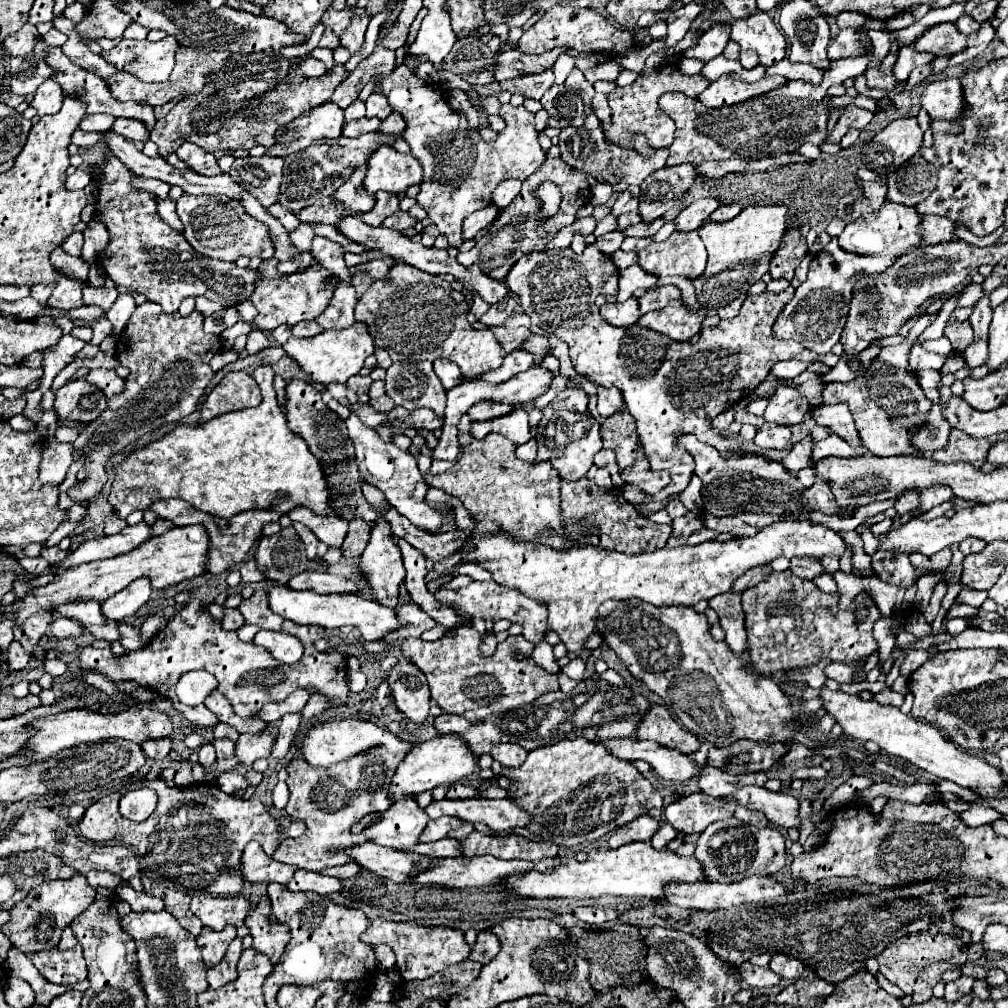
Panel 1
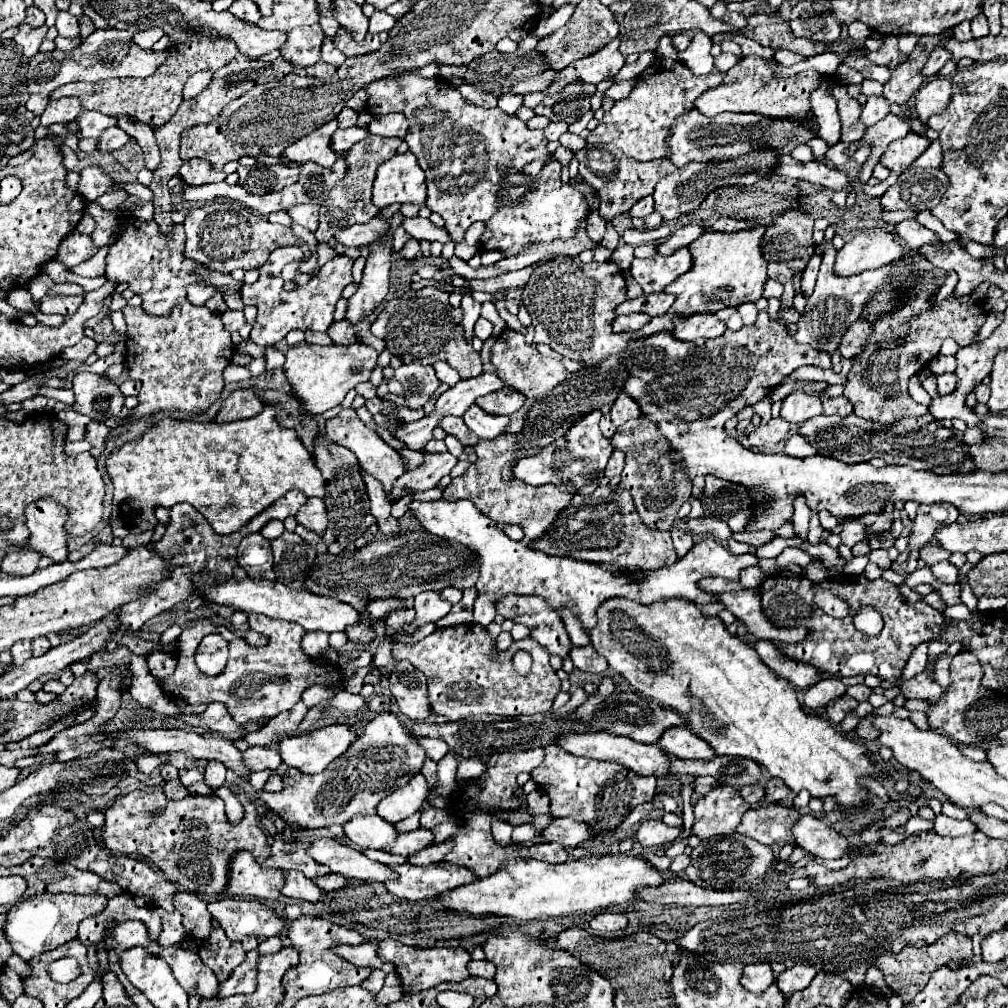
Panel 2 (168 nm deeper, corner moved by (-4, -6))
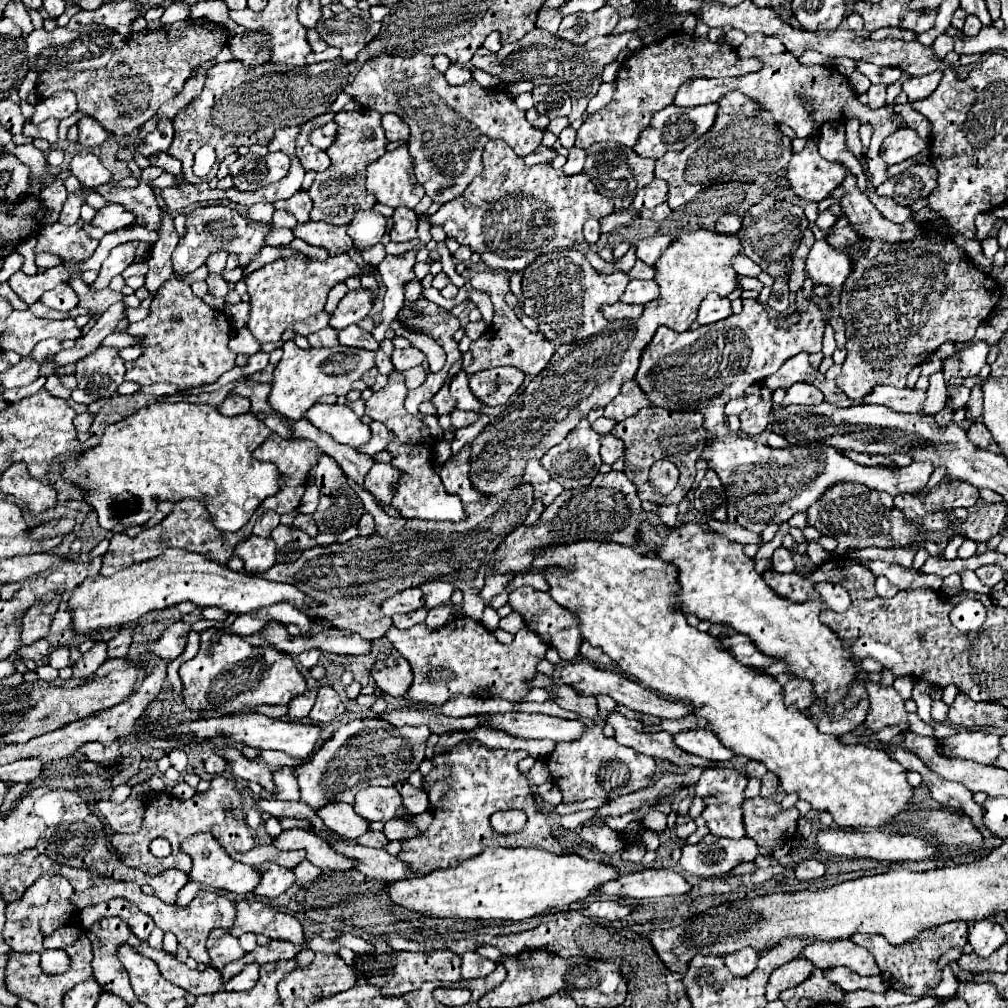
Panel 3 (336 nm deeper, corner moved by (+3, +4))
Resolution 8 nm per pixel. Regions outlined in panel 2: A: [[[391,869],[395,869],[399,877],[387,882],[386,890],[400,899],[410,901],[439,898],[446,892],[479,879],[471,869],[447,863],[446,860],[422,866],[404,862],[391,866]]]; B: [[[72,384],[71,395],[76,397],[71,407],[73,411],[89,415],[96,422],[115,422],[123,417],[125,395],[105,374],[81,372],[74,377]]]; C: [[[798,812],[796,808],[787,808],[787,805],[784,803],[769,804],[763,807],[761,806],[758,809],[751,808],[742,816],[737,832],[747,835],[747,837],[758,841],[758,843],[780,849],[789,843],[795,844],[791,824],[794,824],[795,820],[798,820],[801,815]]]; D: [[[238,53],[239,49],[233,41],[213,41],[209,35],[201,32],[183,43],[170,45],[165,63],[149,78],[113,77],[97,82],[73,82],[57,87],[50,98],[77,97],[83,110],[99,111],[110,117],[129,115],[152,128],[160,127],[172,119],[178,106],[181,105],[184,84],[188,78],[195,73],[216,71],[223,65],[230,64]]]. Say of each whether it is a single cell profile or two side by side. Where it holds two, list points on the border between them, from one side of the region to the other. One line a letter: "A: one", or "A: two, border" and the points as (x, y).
A: one
B: one
C: one
D: one

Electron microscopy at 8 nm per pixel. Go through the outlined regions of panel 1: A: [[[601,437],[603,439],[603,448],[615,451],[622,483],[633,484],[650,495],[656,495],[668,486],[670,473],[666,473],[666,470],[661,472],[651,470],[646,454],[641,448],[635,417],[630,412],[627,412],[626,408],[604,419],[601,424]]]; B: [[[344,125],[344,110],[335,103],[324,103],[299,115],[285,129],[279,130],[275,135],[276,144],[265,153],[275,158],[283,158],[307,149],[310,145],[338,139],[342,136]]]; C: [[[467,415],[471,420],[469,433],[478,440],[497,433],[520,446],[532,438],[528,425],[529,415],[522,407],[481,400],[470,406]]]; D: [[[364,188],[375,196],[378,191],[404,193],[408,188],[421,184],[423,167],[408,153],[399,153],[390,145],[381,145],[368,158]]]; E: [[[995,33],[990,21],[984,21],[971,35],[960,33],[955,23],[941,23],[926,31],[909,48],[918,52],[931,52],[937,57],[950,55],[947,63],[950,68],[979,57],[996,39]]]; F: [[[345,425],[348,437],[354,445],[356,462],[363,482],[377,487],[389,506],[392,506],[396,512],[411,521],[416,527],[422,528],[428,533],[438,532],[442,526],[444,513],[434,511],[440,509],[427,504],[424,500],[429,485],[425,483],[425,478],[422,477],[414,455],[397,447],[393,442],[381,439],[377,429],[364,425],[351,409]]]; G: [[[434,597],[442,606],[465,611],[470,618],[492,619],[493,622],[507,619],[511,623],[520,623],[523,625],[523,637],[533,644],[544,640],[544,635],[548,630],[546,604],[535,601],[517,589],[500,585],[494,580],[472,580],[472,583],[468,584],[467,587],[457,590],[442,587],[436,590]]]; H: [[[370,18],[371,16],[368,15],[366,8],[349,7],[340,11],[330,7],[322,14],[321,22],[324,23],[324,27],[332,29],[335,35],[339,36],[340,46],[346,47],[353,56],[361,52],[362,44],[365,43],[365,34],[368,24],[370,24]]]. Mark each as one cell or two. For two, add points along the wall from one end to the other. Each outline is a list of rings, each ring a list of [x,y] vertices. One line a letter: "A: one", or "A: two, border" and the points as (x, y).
A: two, border (641, 448), (637, 452), (633, 464), (620, 473)
B: one
C: two, border (515, 408), (502, 416), (492, 419), (483, 421), (471, 420)
D: one
E: two, border (967, 35), (965, 48), (950, 56)
F: one
G: one
H: two, border (348, 9), (351, 18), (340, 36)

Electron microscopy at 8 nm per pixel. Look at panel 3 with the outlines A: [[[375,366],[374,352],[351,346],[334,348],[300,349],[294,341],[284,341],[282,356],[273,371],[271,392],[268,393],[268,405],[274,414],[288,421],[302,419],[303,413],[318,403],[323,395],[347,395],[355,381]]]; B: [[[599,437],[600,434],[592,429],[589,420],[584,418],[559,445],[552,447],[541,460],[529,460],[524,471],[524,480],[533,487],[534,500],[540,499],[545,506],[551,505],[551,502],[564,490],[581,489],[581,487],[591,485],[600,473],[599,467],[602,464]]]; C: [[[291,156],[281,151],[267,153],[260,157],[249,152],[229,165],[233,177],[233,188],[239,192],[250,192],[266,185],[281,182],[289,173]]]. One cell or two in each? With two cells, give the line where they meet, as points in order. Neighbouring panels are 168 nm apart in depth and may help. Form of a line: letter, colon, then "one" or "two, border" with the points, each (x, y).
A: one
B: two, border (540, 460), (542, 466), (564, 489)
C: one

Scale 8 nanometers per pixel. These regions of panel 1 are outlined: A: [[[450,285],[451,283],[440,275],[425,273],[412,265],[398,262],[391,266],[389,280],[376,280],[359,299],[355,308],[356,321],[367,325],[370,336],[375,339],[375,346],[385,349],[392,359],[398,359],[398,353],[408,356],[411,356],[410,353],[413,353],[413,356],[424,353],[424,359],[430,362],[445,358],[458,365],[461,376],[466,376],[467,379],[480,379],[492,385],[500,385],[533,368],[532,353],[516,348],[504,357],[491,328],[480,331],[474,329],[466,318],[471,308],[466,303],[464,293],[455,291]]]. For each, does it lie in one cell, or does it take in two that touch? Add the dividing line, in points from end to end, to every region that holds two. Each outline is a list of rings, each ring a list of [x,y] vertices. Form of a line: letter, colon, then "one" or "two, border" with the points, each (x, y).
A: two, border (504, 357), (495, 369), (473, 378)

